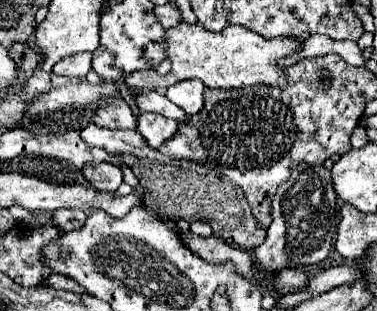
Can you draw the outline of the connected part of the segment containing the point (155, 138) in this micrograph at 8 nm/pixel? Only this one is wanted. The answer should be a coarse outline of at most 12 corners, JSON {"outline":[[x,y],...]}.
{"outline":[[142,113],[138,131],[158,149],[178,131],[178,123]]}

